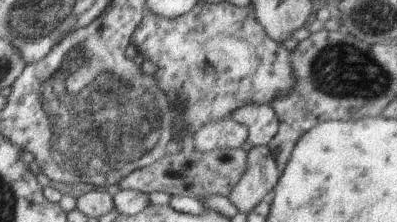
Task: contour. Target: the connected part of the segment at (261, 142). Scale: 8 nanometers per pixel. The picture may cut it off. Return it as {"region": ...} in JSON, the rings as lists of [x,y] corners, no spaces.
{"region":[[[245,104],[230,118],[247,128],[247,142],[253,147],[268,146],[278,132],[279,122],[269,104]]]}

